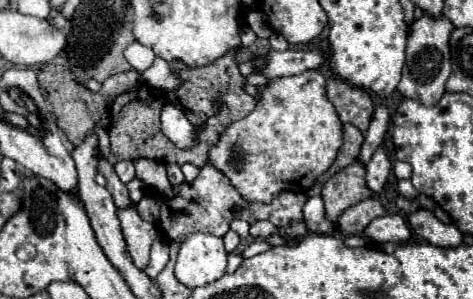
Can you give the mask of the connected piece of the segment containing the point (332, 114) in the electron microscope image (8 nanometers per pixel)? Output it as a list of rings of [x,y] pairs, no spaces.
[[[304,71],[302,75],[274,79],[270,81],[270,85],[258,87],[258,91],[262,93],[262,97],[256,109],[248,117],[232,123],[222,133],[220,141],[210,151],[210,163],[216,169],[224,171],[230,183],[248,201],[268,203],[280,191],[306,193],[316,177],[332,165],[342,145],[342,123],[326,97],[326,77],[320,71]]]

